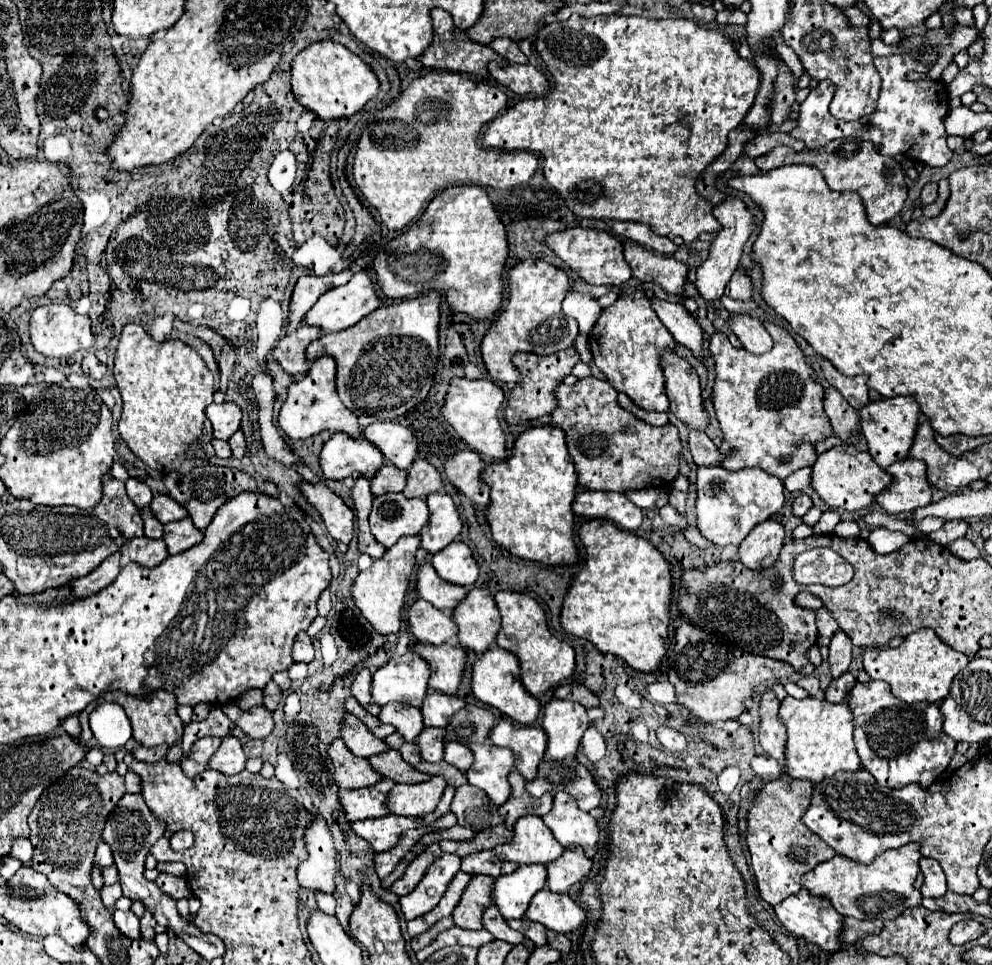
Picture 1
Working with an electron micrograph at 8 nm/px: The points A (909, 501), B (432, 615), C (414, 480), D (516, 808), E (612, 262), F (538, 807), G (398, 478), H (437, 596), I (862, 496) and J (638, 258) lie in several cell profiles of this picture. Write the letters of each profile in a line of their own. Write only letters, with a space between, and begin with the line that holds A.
A
B
C
D F
E
G
H
I
J

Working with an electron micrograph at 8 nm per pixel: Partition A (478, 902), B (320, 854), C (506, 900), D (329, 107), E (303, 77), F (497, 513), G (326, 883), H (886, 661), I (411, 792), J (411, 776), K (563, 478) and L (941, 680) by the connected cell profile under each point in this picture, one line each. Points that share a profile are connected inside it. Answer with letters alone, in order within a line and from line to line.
A
B G
C
D E
F K
H L
I
J

